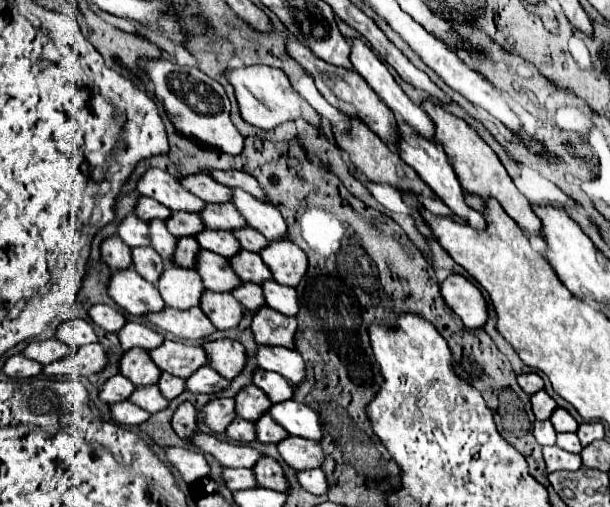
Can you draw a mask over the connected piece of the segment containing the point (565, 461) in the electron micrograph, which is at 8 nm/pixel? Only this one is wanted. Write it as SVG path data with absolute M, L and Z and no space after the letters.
M544 447L544 459L546 459L546 469L548 473L554 473L554 471L578 471L582 467L582 459L580 455L574 455L574 453L568 453L568 451L562 451L560 447Z

